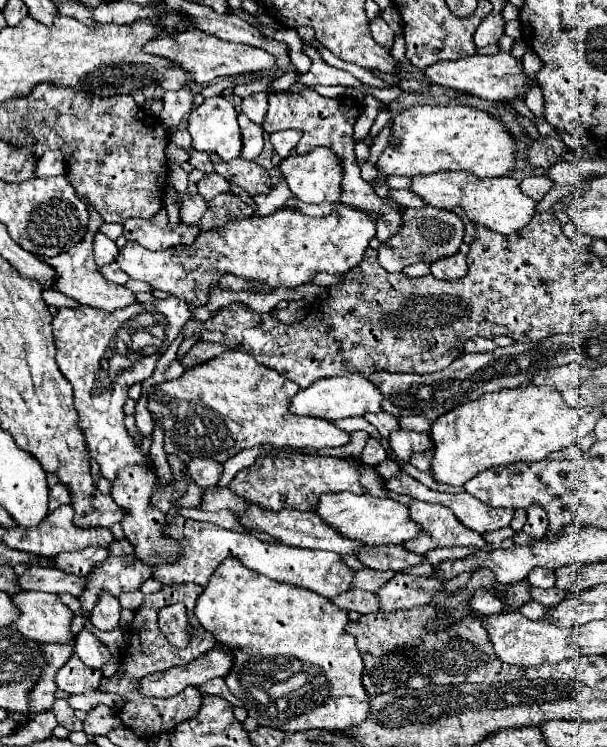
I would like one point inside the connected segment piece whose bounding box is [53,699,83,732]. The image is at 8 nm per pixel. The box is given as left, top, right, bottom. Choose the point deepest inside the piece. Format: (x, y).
(65, 717)

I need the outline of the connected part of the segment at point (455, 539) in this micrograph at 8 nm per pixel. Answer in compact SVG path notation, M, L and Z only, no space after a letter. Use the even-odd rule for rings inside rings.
M413 499L409 515L423 525L423 535L405 543L405 547L413 553L423 555L435 547L485 547L483 535L461 525L449 507Z

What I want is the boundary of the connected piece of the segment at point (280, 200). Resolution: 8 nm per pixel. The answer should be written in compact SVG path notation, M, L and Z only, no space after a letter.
M281 179L281 183L273 187L271 195L267 195L267 197L265 197L265 195L259 195L259 197L255 197L255 203L257 203L257 211L255 211L255 215L267 215L267 213L273 213L273 211L281 209L291 197L293 197L293 193L291 193L287 181Z

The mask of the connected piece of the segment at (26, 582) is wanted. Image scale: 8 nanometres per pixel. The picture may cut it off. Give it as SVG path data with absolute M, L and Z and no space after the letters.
M29 569L19 577L23 589L39 589L49 593L71 593L79 597L87 589L87 577L69 575L57 569Z

